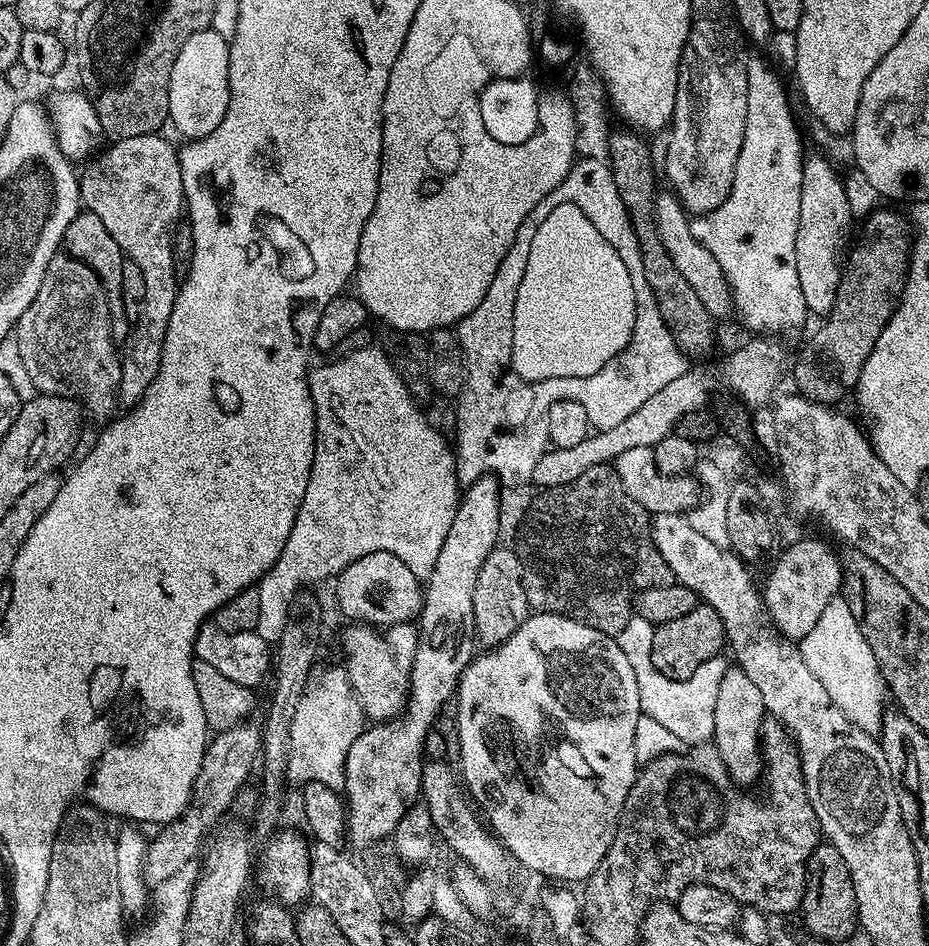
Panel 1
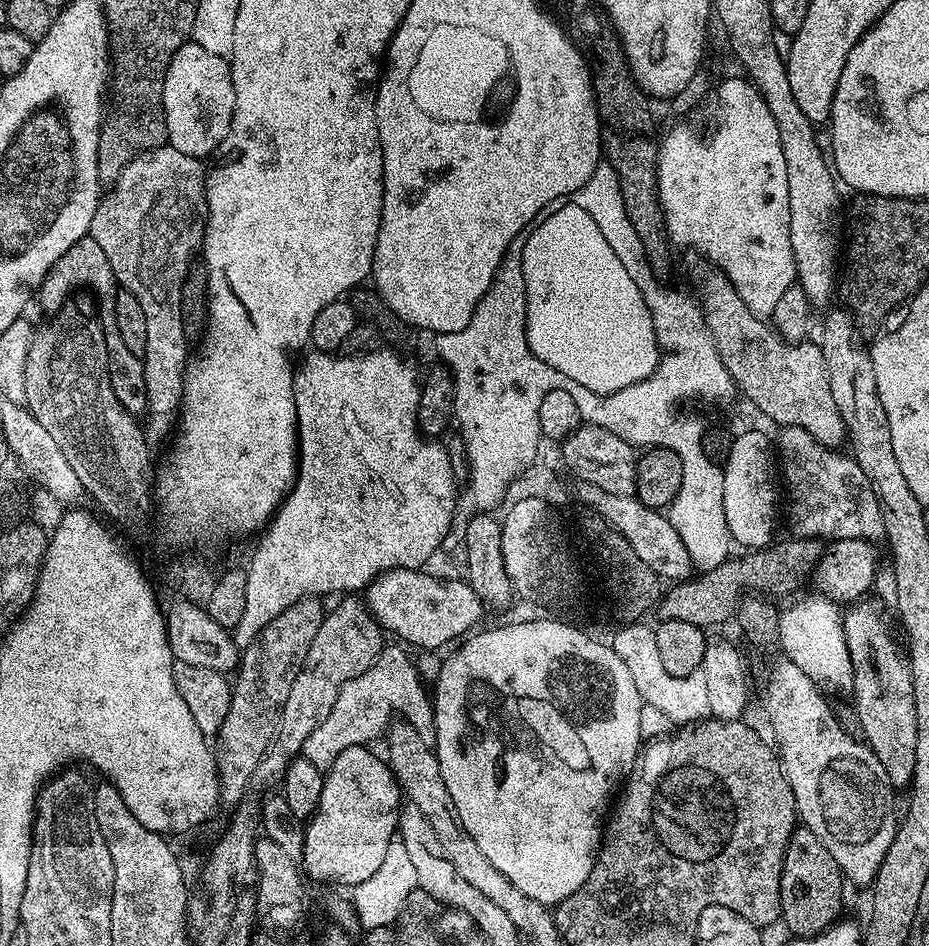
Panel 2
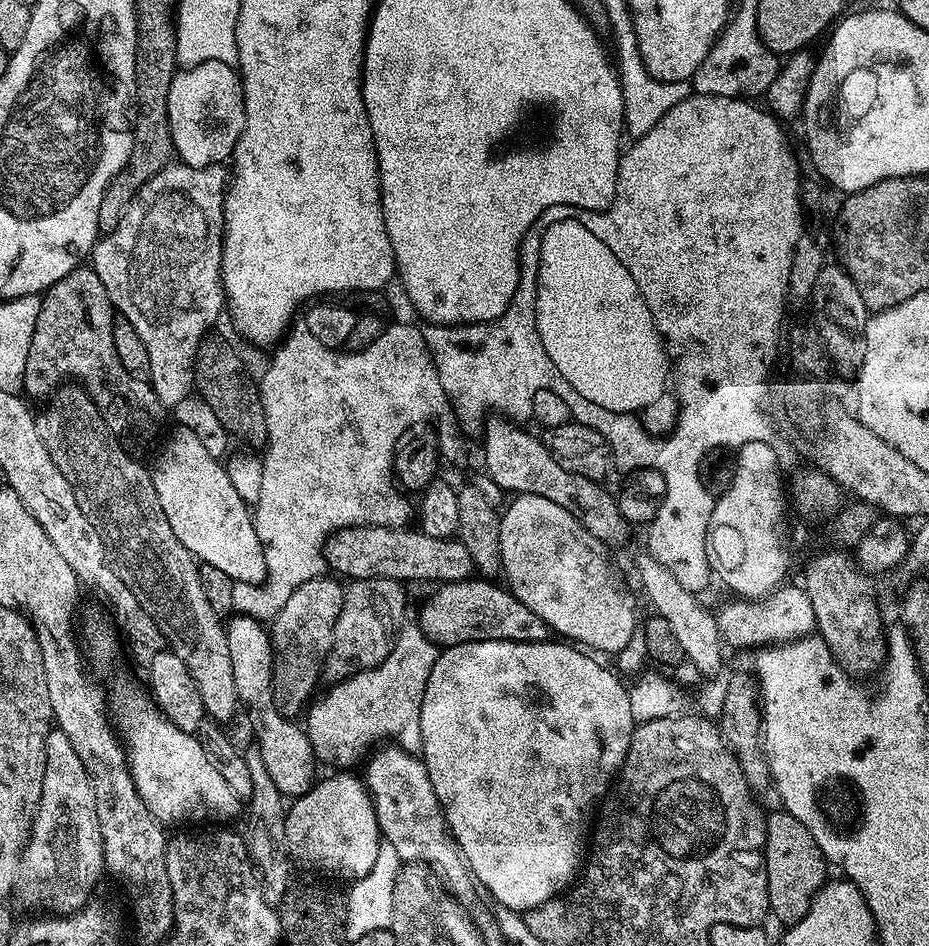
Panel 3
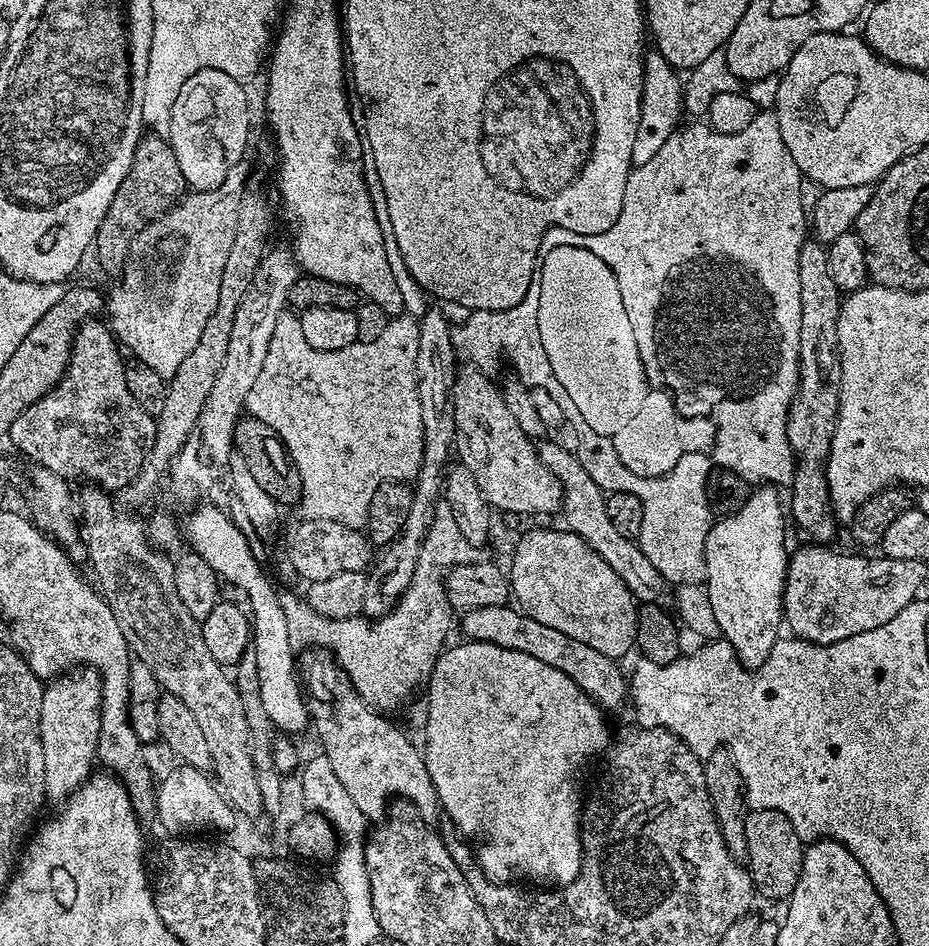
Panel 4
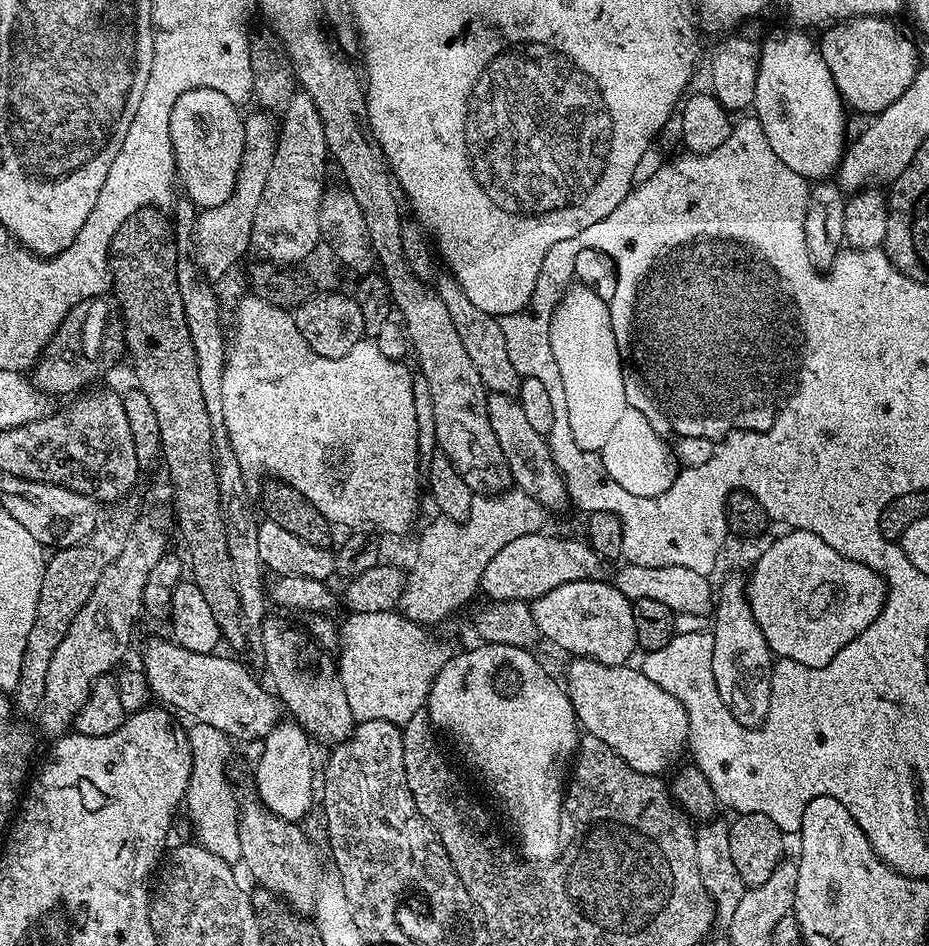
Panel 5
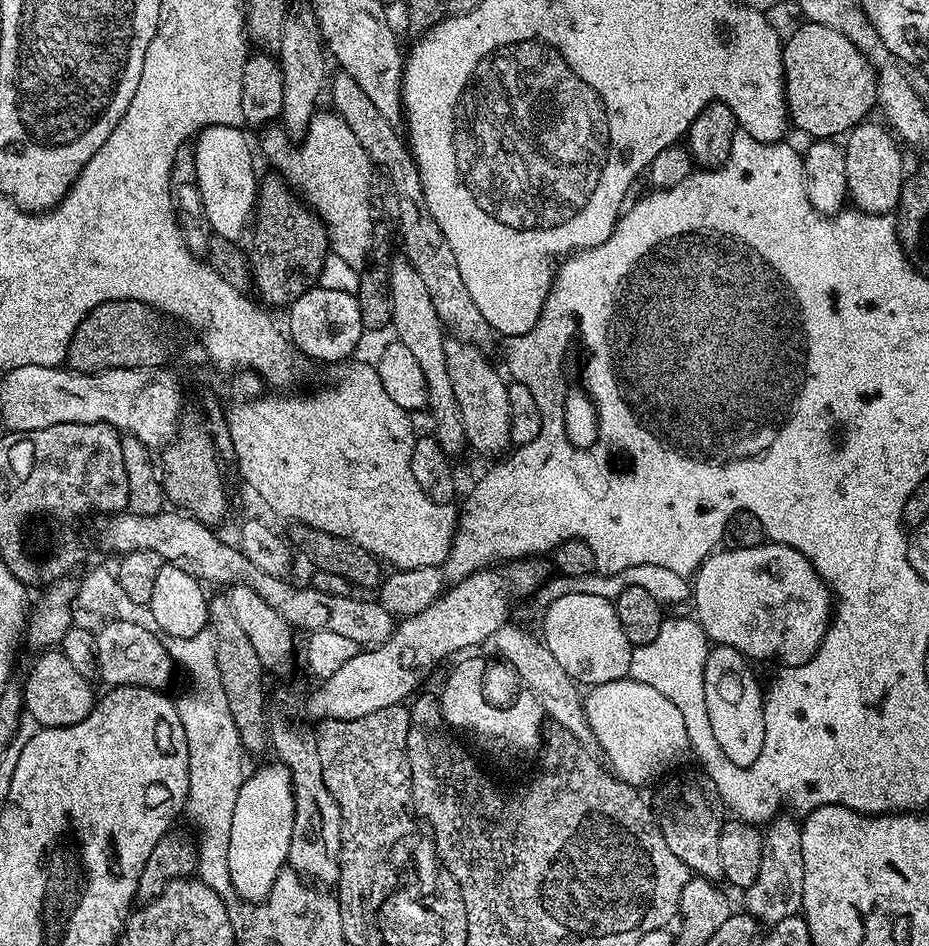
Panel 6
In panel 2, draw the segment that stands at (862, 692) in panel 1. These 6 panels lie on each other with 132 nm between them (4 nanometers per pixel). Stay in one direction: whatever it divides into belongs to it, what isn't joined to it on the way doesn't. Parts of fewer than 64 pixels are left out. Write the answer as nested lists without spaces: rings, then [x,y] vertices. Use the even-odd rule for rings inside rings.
[[[811,594],[805,600],[784,608],[780,613],[779,650],[794,661],[821,689],[832,692],[851,693],[852,663],[850,652],[846,650],[844,637],[844,617],[841,605],[824,596]]]

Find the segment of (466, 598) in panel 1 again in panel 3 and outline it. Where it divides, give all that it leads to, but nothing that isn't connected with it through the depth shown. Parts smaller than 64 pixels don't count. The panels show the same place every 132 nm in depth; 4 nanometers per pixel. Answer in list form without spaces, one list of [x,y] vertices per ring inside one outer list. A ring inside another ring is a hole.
[[[340,770],[332,774],[336,776],[317,779],[311,790],[291,801],[284,821],[293,861],[301,860],[308,868],[355,882],[374,870],[382,837],[374,814],[372,793],[359,775],[351,776],[350,773]]]

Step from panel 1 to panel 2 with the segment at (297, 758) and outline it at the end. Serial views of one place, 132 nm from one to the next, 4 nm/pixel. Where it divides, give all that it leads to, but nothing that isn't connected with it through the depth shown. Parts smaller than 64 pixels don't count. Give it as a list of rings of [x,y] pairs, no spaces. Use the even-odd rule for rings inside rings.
[[[389,643],[380,651],[379,658],[370,670],[366,670],[361,676],[346,682],[346,686],[342,686],[342,690],[334,702],[334,710],[330,710],[330,714],[326,714],[326,722],[322,722],[322,726],[315,728],[310,734],[310,738],[306,738],[302,753],[303,759],[314,762],[314,766],[326,770],[332,765],[334,758],[338,758],[338,754],[342,754],[342,750],[346,750],[355,744],[371,745],[373,743],[371,740],[376,740],[379,736],[381,739],[387,733],[390,721],[393,719],[391,716],[395,712],[400,715],[397,717],[403,718],[407,723],[412,724],[414,730],[421,734],[431,733],[435,729],[436,709],[430,699],[429,689],[420,679],[413,653],[403,643],[393,643]]]

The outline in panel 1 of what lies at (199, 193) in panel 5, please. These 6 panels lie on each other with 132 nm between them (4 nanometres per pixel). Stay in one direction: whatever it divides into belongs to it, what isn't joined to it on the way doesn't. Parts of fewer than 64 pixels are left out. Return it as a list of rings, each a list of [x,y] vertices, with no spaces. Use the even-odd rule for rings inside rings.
[[[211,26],[198,30],[198,34],[190,34],[190,38],[186,38],[186,42],[182,46],[182,50],[178,50],[178,58],[174,58],[174,70],[170,70],[170,106],[168,107],[168,119],[171,127],[176,127],[178,131],[184,135],[185,141],[201,140],[206,134],[210,134],[210,130],[218,130],[218,122],[222,122],[222,118],[226,118],[226,110],[230,102],[230,86],[228,85],[228,46],[229,41],[222,38],[222,34],[215,32]]]

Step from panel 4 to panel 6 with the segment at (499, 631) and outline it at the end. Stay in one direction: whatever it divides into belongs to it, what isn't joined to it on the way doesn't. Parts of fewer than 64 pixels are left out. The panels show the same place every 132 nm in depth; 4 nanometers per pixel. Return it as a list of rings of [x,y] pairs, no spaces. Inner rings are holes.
[[[630,677],[593,685],[584,696],[592,737],[624,784],[647,788],[669,775],[691,753],[684,718],[675,702],[656,687]],[[589,692],[589,693],[588,693]]]

